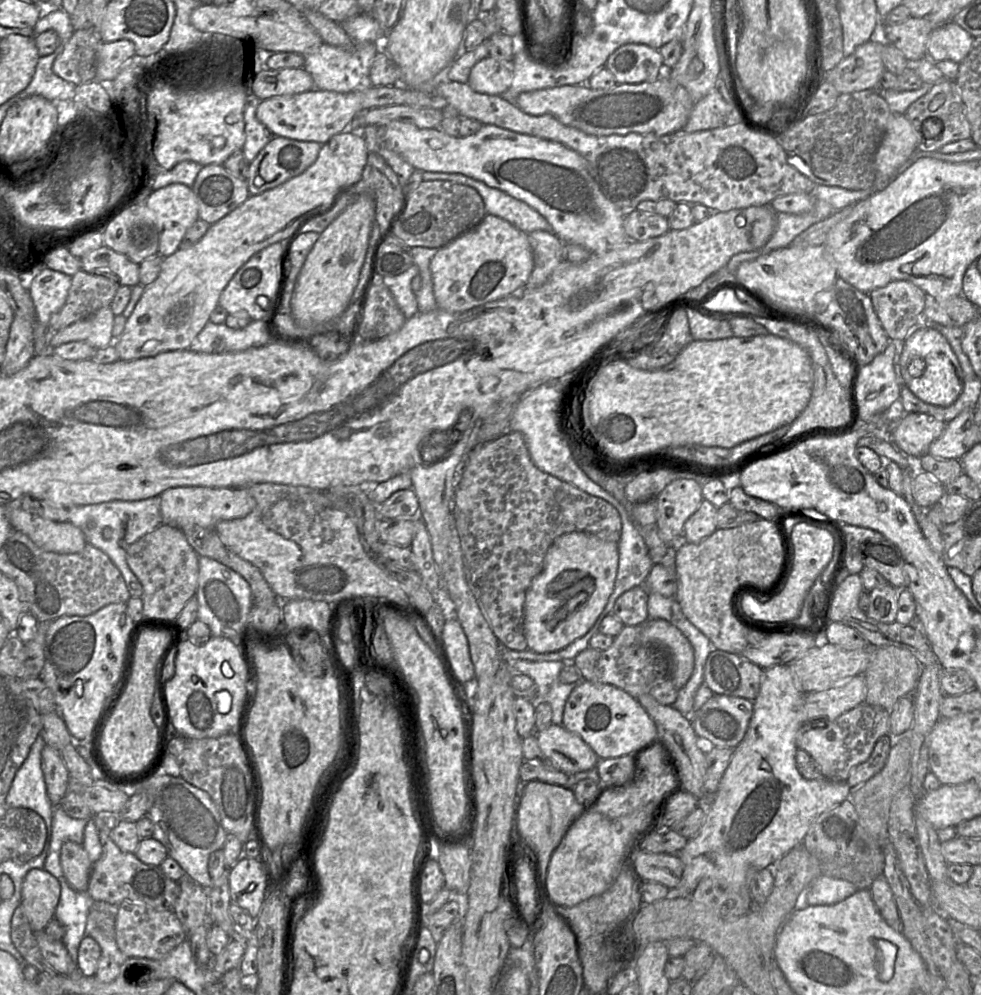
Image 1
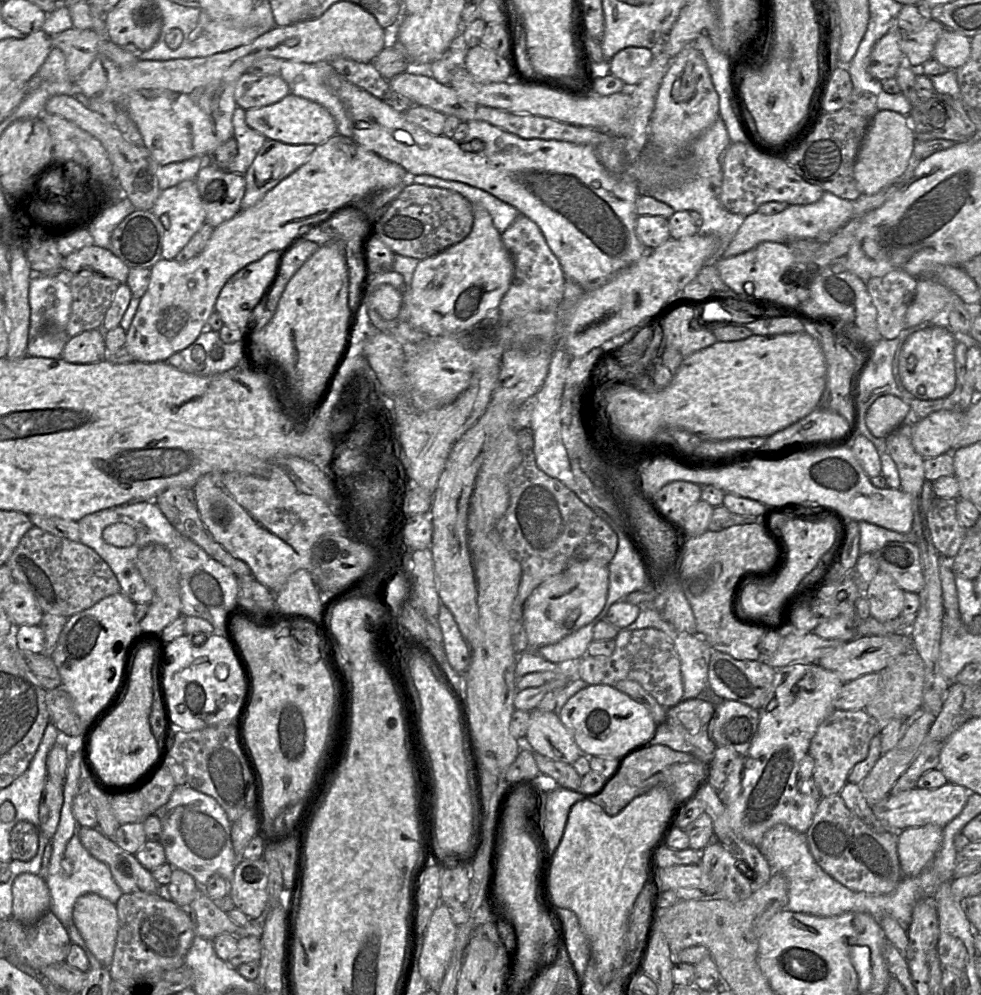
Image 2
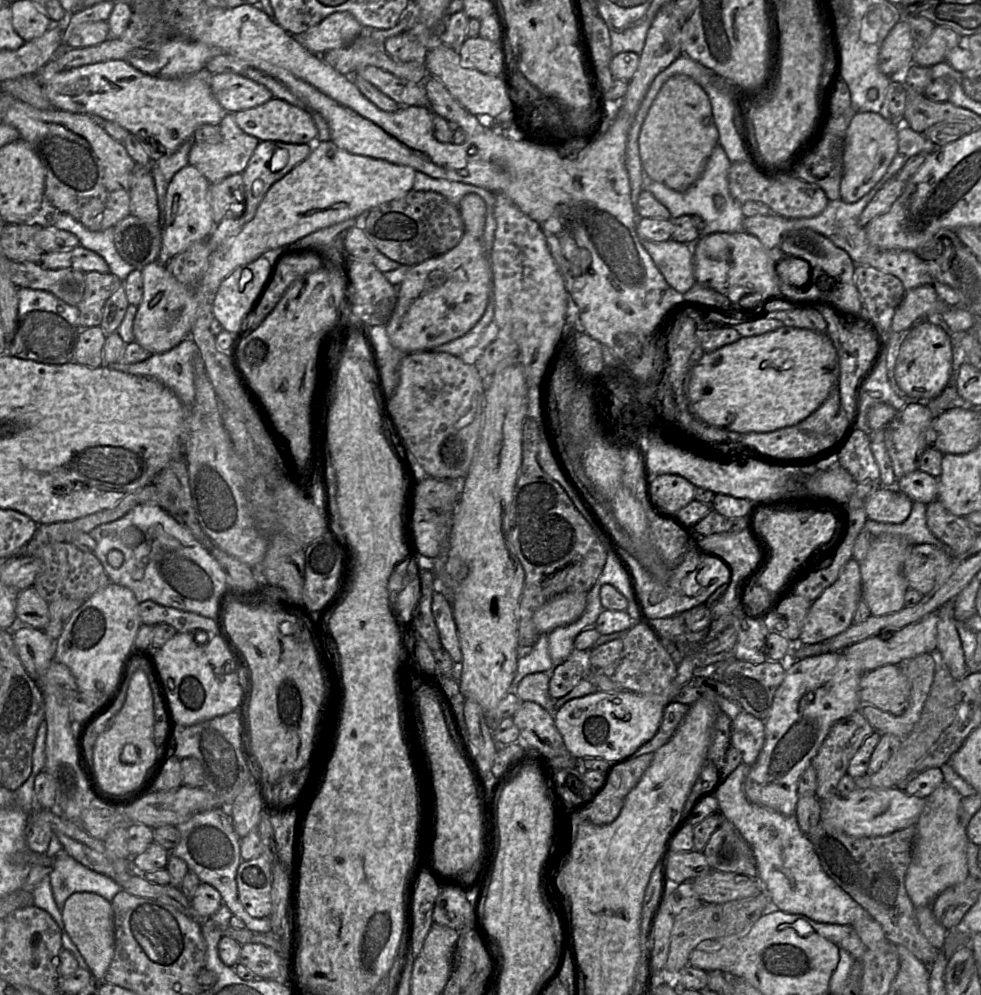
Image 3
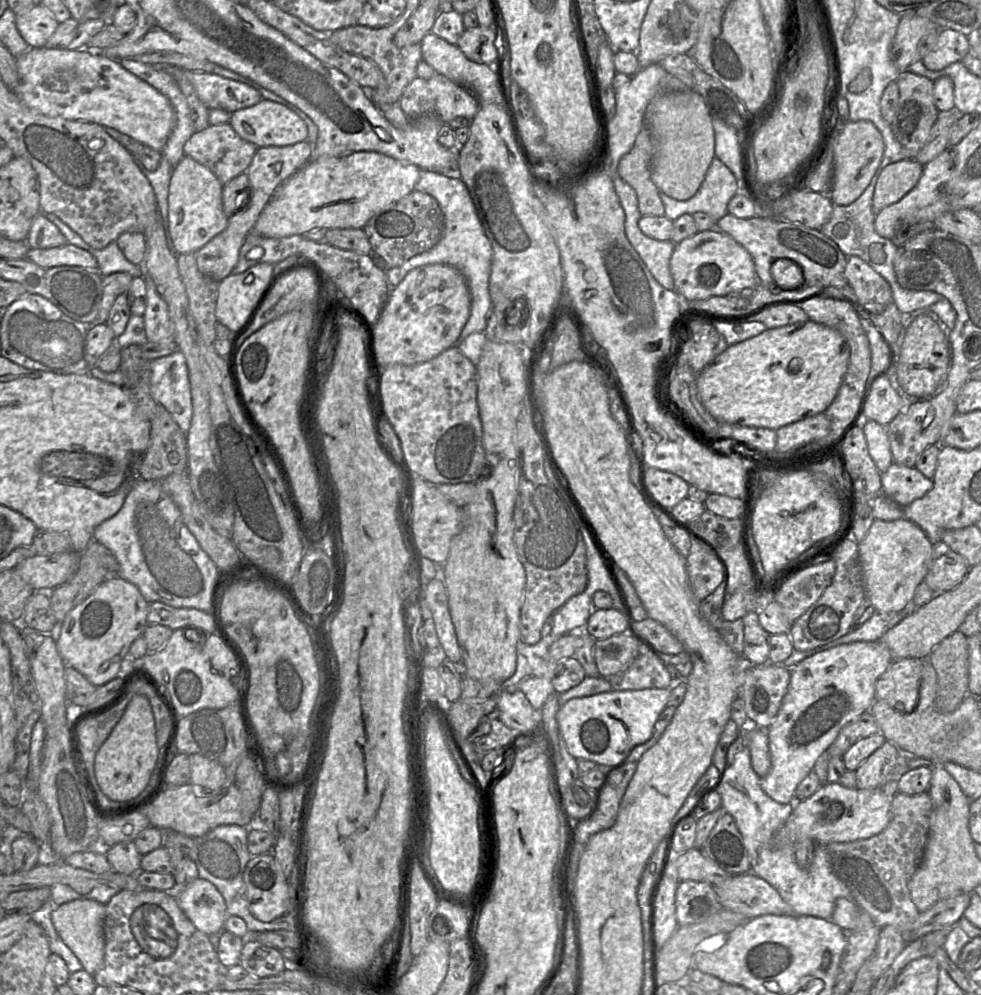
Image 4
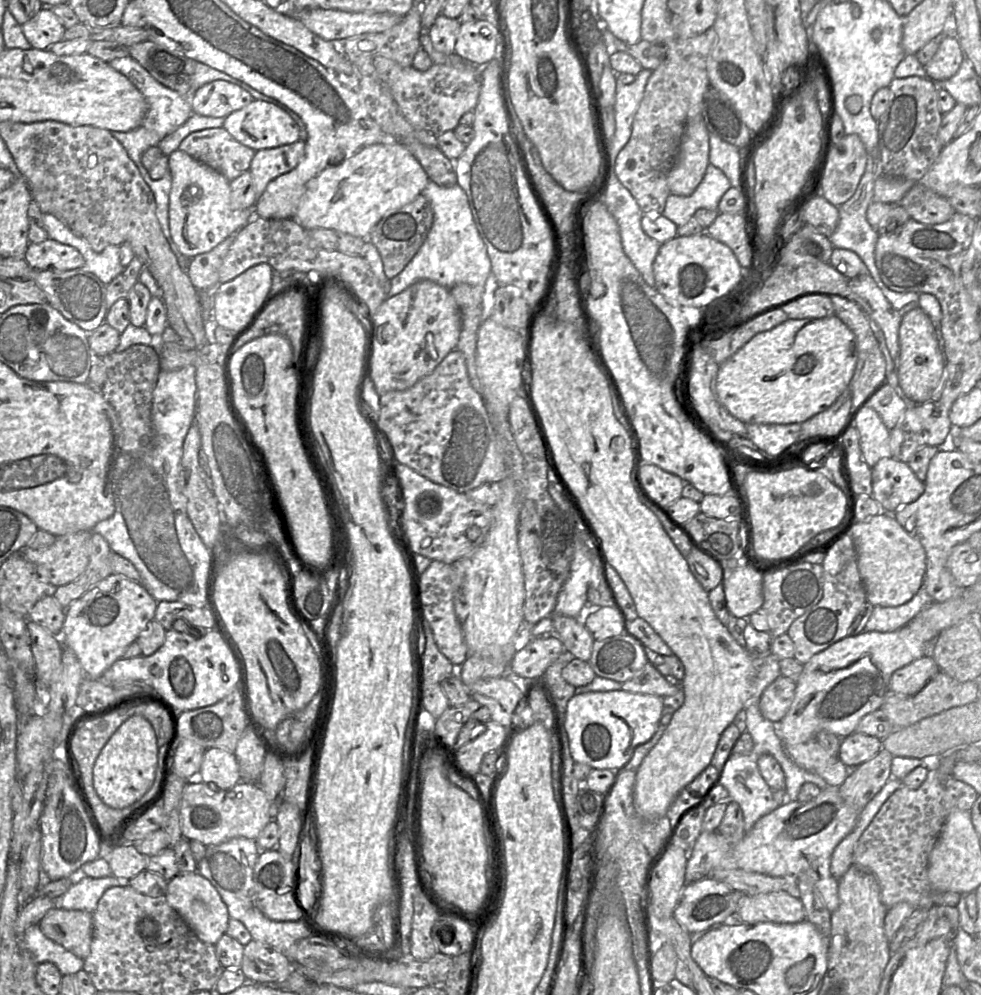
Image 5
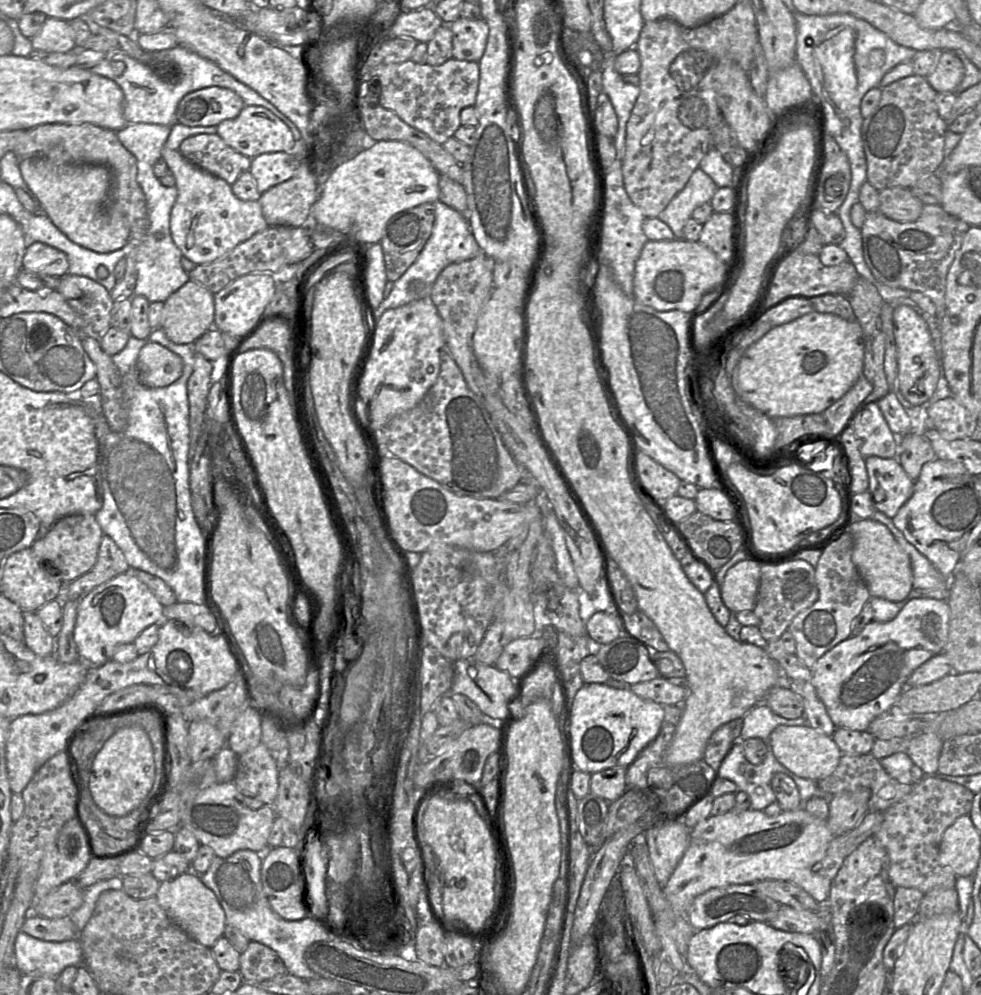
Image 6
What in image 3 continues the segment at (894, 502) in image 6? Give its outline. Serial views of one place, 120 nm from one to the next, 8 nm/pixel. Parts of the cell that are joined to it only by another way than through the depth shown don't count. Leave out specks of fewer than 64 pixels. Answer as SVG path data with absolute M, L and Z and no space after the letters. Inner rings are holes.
M918 469L898 479L895 488L908 496L913 502L928 505L937 499L938 478Z

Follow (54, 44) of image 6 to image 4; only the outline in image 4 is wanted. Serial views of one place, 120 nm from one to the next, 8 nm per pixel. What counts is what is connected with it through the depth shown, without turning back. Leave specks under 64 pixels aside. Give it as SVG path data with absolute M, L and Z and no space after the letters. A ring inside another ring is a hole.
M42 5L16 15L16 28L30 48L44 47L55 32L58 22Z

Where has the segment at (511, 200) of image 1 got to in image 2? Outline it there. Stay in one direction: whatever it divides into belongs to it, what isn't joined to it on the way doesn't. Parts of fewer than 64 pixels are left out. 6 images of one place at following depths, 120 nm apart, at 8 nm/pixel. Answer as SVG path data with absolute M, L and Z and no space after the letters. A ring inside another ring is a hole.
M419 174L413 175L413 183L449 189L462 194L472 204L480 204L489 212L493 225L500 233L504 232L520 215L515 207L487 191L463 182L445 180L428 174Z

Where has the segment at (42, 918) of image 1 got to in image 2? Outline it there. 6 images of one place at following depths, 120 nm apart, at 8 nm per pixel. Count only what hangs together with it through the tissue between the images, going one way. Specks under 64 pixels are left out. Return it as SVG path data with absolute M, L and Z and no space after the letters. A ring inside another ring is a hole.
M20 874L13 883L12 896L12 917L23 924L34 924L50 911L50 891L39 875Z

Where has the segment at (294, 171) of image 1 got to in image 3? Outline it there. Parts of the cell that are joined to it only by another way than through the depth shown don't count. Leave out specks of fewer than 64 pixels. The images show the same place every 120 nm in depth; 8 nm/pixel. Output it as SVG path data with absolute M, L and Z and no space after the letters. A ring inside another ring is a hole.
M274 141L259 142L250 157L248 165L242 172L244 182L244 203L242 204L242 211L238 214L229 214L219 224L215 225L215 228L209 235L210 253L229 237L238 233L245 224L253 219L259 204L271 186L305 160L312 149L313 144L287 144Z

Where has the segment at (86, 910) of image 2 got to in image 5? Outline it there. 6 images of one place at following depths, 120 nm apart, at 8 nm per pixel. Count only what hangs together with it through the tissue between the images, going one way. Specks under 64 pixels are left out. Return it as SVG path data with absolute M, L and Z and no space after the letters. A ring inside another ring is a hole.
M54 907L39 921L38 926L47 938L80 959L84 960L90 954L93 935L92 913Z

